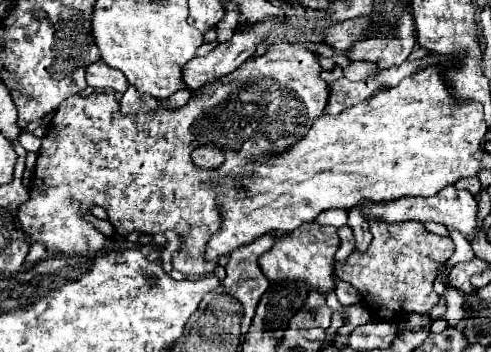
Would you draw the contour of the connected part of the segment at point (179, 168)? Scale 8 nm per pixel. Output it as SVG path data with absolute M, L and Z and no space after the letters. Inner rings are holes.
M275 43L275 45L269 45L267 51L261 55L261 57L251 57L247 59L239 69L235 69L233 73L217 79L215 83L211 85L205 85L203 89L195 91L189 99L189 103L181 109L157 109L157 111L149 111L147 115L121 115L119 111L119 101L113 93L91 93L89 97L81 97L81 95L73 95L69 99L65 99L65 103L61 103L61 107L57 107L55 115L53 115L53 121L49 123L47 127L47 135L43 137L43 145L37 153L37 165L33 169L33 181L31 181L31 199L21 205L21 211L19 211L19 221L21 221L21 227L23 231L31 237L31 241L45 241L47 245L47 251L51 253L83 253L83 251L101 251L109 239L105 235L101 235L91 223L83 221L83 213L91 211L91 207L103 207L107 211L107 219L111 221L111 225L115 227L115 231L119 235L127 235L131 231L137 231L137 233L147 233L147 235L155 235L155 233L165 233L165 231L175 231L179 233L179 237L183 239L183 247L179 249L177 255L173 255L173 269L185 273L185 275L207 275L211 273L215 267L217 267L217 261L211 261L211 263L205 263L203 261L203 255L205 255L205 245L207 241L211 239L213 233L219 231L221 227L221 215L219 215L219 207L215 203L215 197L213 197L213 191L211 191L211 185L207 185L209 179L215 179L219 175L233 175L231 171L235 167L243 167L247 161L251 159L257 159L261 157L263 153L279 153L279 151L285 151L287 147L291 147L297 139L303 139L303 135L311 129L313 121L317 117L323 115L323 109L327 105L327 85L325 81L319 77L321 73L321 65L315 57L315 53L311 53L305 45L295 45L295 43ZM193 139L203 139L203 145L213 145L217 149L221 149L225 153L225 161L217 167L217 169L209 169L209 171L201 171L199 167L195 167L193 159L191 159L191 141Z

